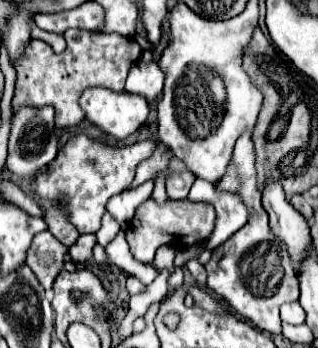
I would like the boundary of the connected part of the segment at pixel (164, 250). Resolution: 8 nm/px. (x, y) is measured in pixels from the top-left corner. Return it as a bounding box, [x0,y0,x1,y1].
[155,245,171,271]

